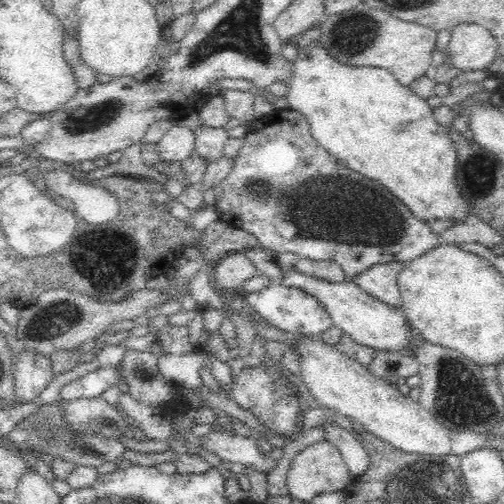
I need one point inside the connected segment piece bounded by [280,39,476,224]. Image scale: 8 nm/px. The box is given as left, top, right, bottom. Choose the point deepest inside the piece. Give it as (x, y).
(364, 117)

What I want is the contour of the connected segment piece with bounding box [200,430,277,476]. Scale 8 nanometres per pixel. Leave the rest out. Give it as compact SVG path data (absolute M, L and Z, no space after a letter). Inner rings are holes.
M213 431L200 437L201 448L219 456L222 461L236 462L267 474L276 466L277 460L264 455L256 446L254 438L234 435L228 431Z

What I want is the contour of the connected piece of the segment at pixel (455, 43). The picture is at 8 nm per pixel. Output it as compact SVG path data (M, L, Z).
M462 23L451 30L449 59L458 71L488 69L498 57L493 34L476 23Z

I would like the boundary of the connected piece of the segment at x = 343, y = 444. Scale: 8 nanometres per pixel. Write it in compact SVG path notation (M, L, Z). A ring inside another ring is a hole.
M335 422L322 424L322 429L326 433L326 440L330 441L342 455L350 474L356 478L370 466L370 457L364 445L354 437L352 431L340 428Z

